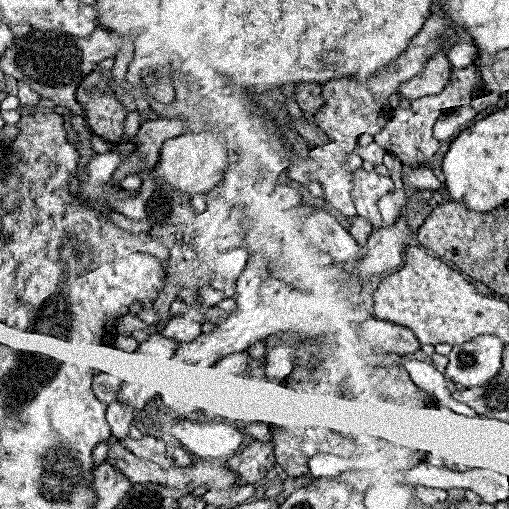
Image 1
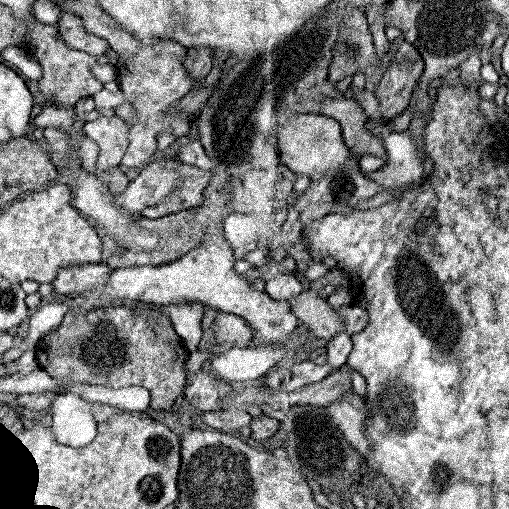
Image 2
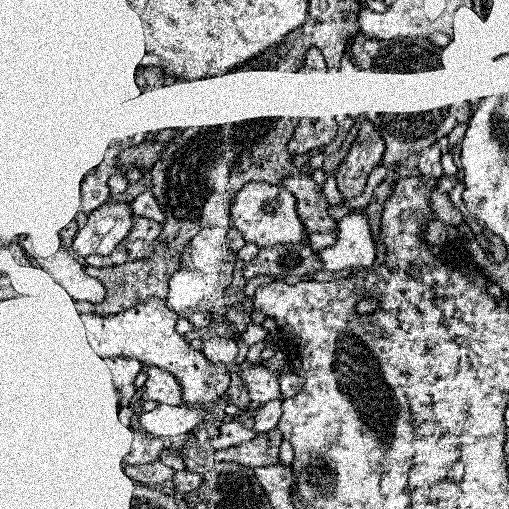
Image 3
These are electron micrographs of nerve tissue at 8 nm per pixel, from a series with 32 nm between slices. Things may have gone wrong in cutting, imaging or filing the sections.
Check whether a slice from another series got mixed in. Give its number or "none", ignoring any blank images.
none

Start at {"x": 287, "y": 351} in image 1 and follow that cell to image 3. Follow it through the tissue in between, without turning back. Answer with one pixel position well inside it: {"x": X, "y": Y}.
{"x": 122, "y": 371}

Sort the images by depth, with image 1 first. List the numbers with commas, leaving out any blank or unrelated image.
1, 2, 3

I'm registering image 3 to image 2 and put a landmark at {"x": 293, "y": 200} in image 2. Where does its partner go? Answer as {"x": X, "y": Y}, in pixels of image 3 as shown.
{"x": 239, "y": 264}

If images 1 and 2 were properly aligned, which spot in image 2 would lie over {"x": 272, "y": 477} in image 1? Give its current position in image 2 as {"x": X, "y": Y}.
{"x": 185, "y": 407}

